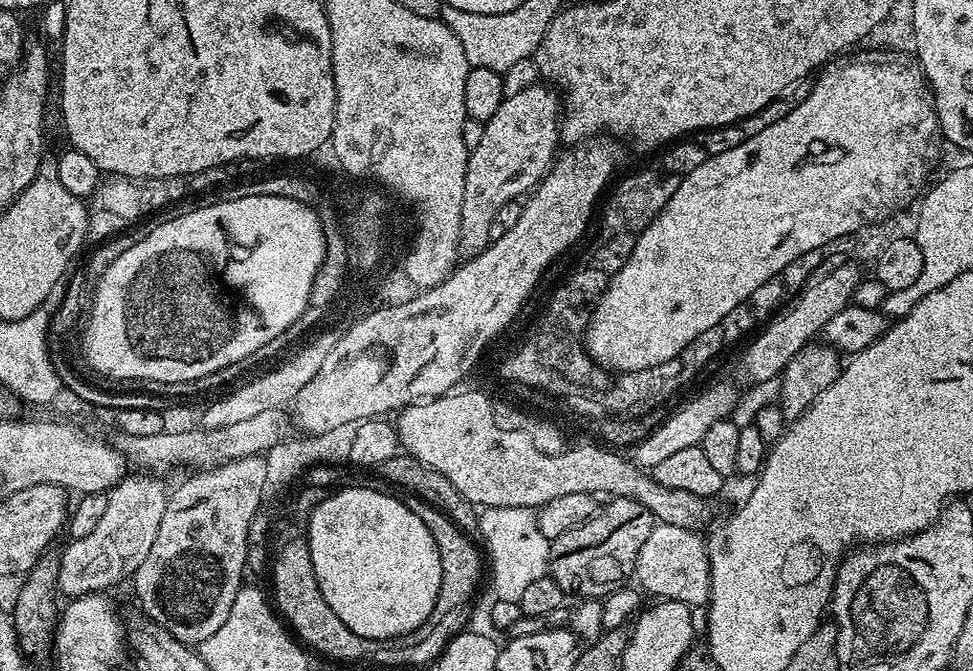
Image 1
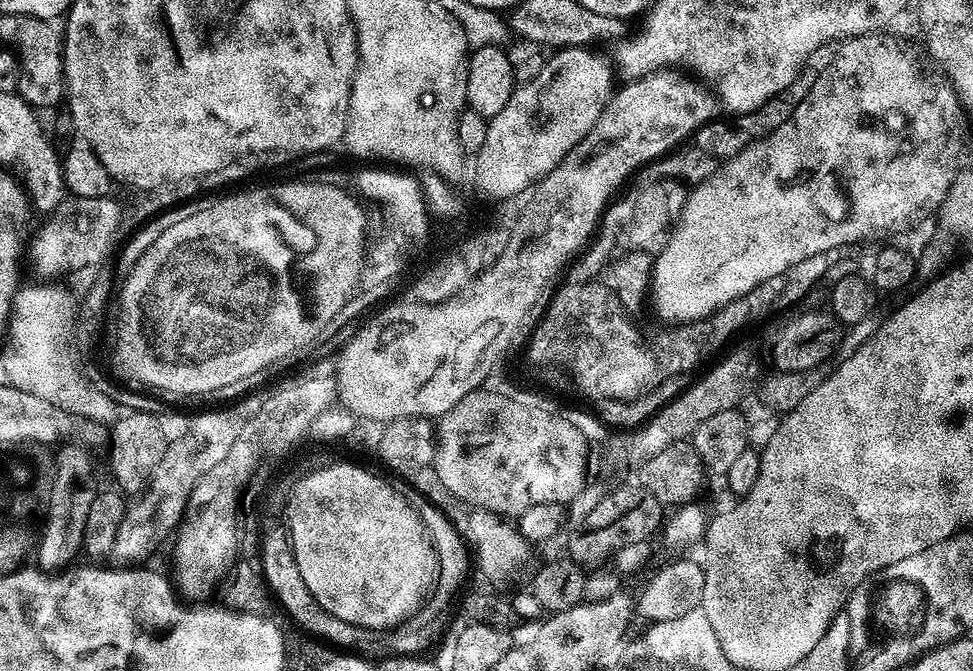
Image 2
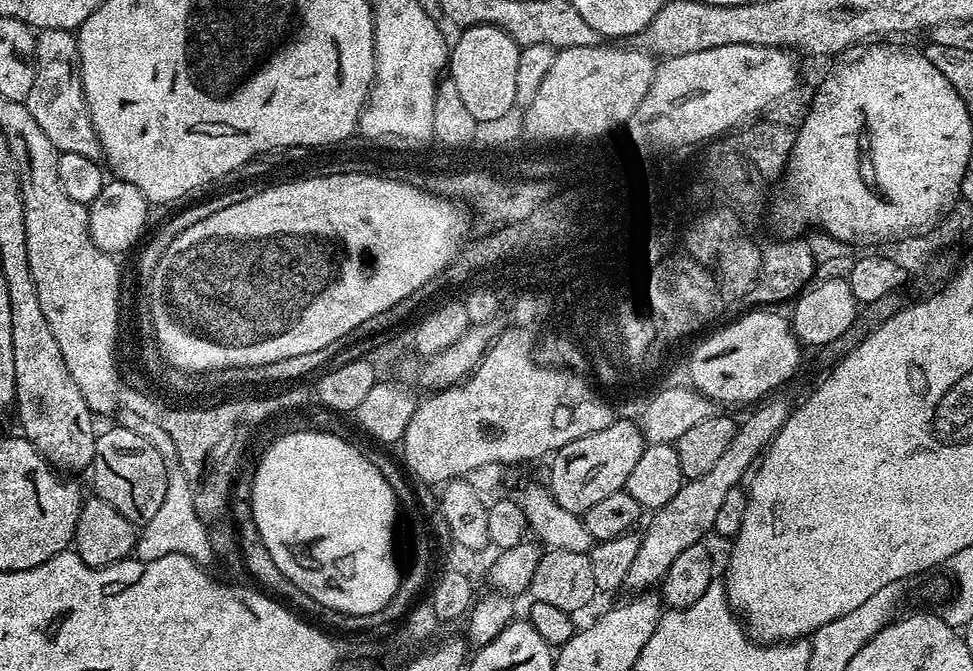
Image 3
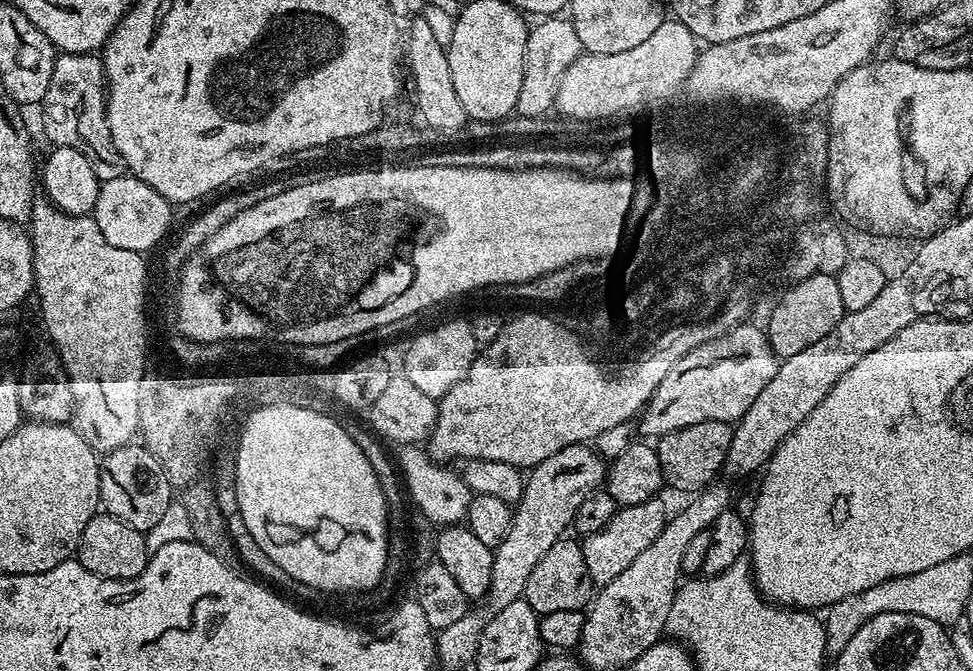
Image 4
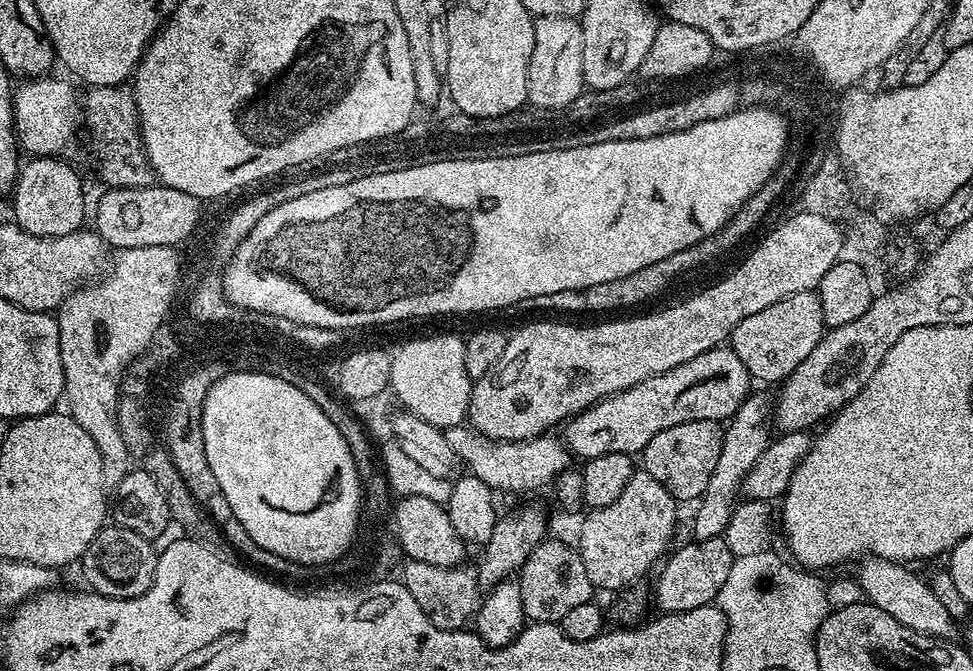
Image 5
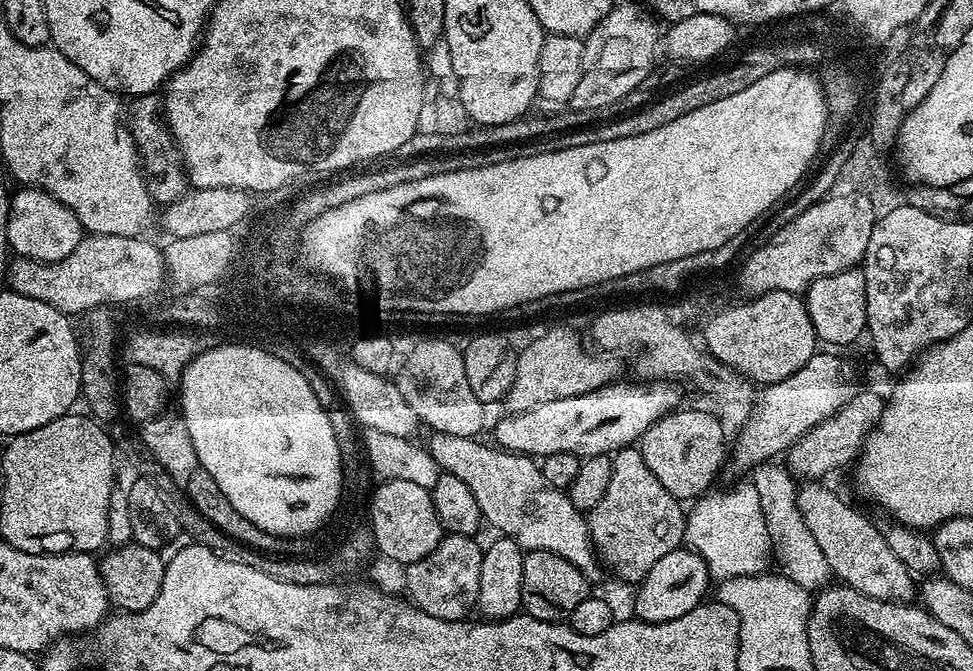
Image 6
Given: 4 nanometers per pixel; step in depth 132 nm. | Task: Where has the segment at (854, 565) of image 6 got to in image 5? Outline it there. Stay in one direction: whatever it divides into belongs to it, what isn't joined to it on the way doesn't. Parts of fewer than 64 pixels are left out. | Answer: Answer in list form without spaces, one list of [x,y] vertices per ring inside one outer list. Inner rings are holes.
[[[868,558],[859,565],[858,581],[864,591],[867,603],[878,606],[878,610],[886,610],[894,622],[902,622],[910,630],[918,630],[918,634],[932,636],[936,640],[953,641],[957,636],[957,621],[950,618],[947,609],[942,607],[940,599],[931,590],[927,579],[918,573],[911,572],[908,564],[896,564],[892,560]]]

